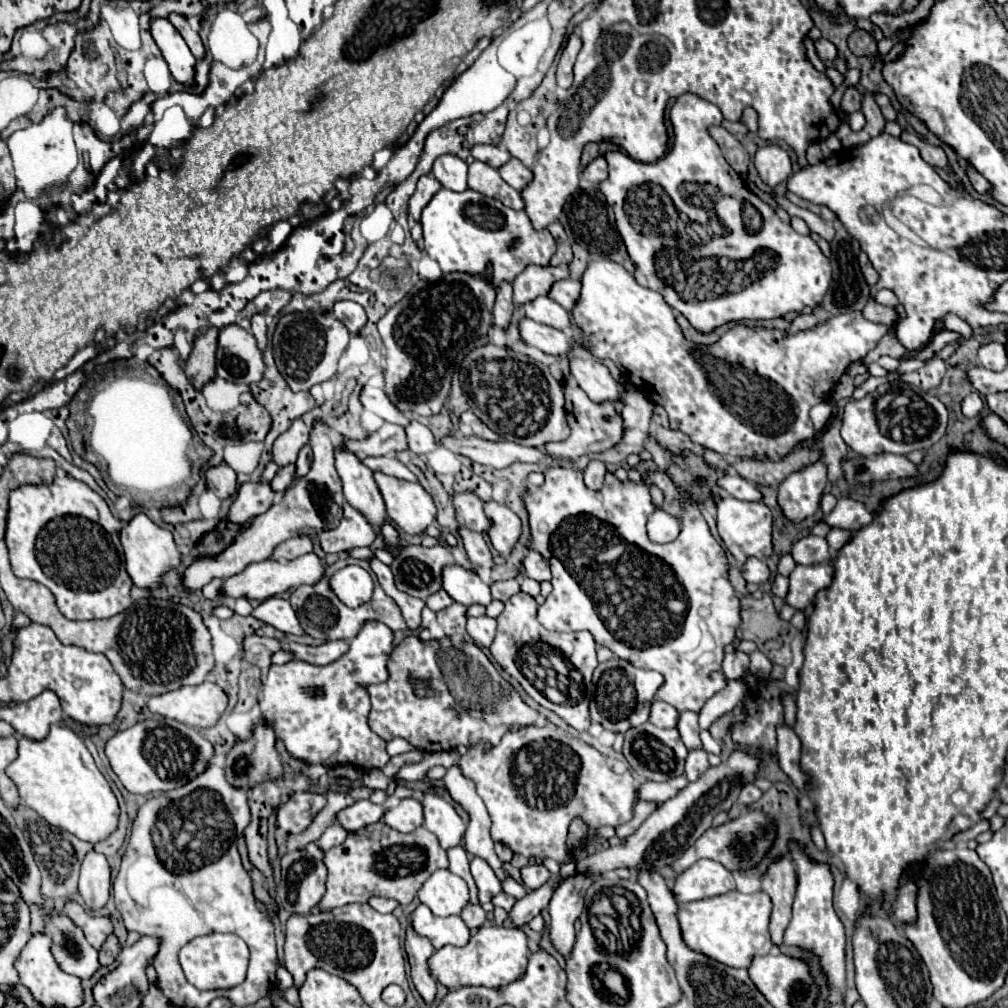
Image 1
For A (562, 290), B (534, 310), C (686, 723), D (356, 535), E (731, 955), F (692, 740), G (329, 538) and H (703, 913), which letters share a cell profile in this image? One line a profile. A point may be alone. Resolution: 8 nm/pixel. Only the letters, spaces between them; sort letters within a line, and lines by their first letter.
A
B
C F
D G
E H

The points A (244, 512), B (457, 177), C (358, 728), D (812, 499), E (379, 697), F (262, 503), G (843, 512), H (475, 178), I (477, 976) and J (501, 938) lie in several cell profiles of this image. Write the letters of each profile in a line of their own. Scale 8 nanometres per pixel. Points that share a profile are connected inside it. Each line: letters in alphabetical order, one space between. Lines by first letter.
A F
B
C
D
E
G
H
I J

